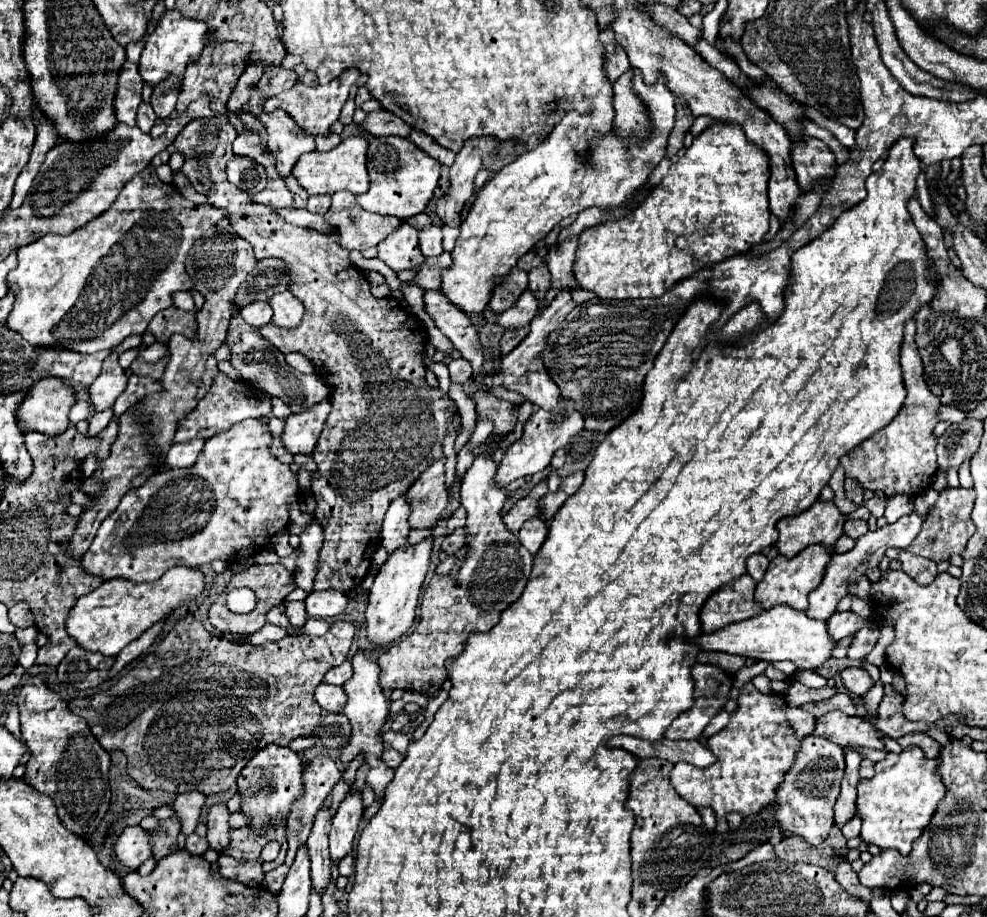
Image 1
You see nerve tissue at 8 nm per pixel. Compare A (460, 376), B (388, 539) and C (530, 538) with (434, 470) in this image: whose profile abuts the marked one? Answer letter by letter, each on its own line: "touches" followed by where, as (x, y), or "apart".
A: apart
B: touches (409, 511)
C: apart

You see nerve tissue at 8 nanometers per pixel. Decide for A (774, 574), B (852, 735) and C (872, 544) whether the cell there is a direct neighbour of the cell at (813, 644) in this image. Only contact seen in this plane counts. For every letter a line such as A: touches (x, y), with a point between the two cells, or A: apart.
A: touches (786, 605)
B: apart
C: touches (814, 618)

